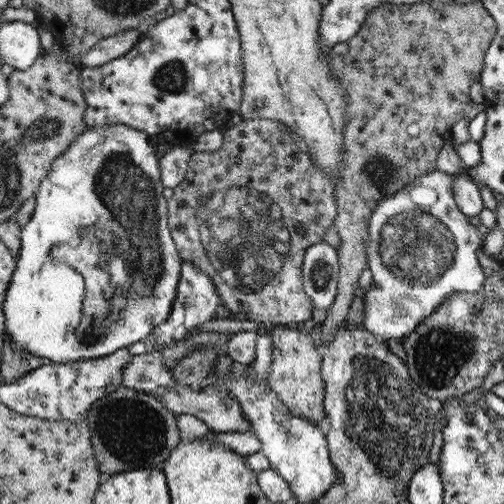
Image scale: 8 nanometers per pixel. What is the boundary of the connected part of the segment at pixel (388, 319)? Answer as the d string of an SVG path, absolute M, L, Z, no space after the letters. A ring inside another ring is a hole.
M438 169L420 175L394 195L380 199L370 213L367 264L372 271L372 282L361 296L365 314L363 322L358 326L373 336L382 338L384 344L389 340L400 340L403 343L449 295L461 291L476 293L484 287L487 273L484 273L479 261L479 252L484 248L480 244L480 234L468 234L468 217L455 200L455 178L456 174L451 176Z

